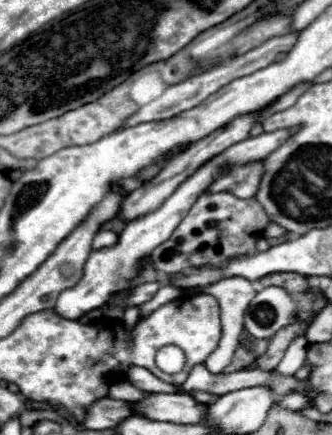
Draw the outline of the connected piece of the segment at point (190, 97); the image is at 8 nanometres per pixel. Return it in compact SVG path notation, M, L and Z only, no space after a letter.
M297 33L269 39L269 41L265 41L263 45L259 45L257 49L251 49L251 51L245 53L245 55L233 57L233 59L229 59L229 61L225 61L225 63L221 63L221 65L217 65L217 67L213 67L213 69L209 69L209 71L197 73L197 75L193 75L193 77L189 77L189 79L177 83L177 85L167 87L165 93L163 93L159 99L155 99L155 101L143 105L137 113L133 113L133 117L129 117L129 121L125 121L125 125L121 125L121 129L125 129L125 127L133 127L133 125L139 125L139 123L145 123L145 121L169 119L169 117L175 117L175 115L181 113L181 111L187 111L187 109L199 105L201 101L205 101L205 97L209 97L211 93L215 93L217 89L221 89L221 87L227 85L229 81L239 79L239 77L245 77L245 75L249 75L249 73L255 73L257 69L263 69L265 65L271 65L271 63L275 61L277 53L283 53L283 51L287 53L287 51L295 45L295 41L297 41Z

